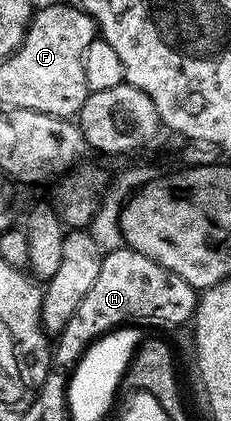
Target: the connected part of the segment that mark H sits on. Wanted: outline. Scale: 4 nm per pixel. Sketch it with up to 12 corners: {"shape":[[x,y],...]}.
{"shape":[[128,246],[106,251],[52,345],[69,372],[122,325],[188,325],[198,289]]}

